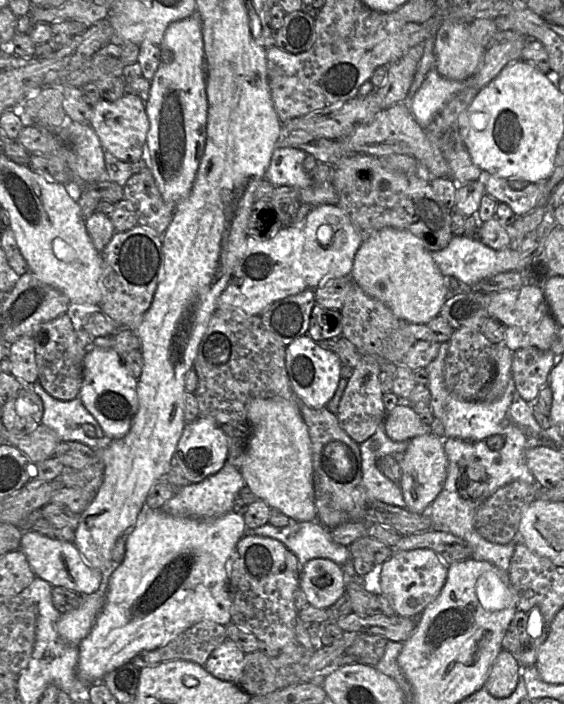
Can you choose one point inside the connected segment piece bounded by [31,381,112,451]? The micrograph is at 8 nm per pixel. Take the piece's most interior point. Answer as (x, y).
(67, 418)

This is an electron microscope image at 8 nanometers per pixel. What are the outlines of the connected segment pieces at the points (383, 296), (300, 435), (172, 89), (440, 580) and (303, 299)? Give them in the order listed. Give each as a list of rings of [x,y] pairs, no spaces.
[[[385,227],[366,238],[359,247],[351,277],[366,294],[383,302],[406,322],[427,324],[440,315],[448,299],[445,278],[420,239],[412,233]]]
[[[254,398],[249,402],[247,417],[250,436],[245,459],[240,468],[245,485],[252,490],[259,500],[264,501],[271,509],[283,512],[291,520],[298,522],[317,521],[311,441],[307,425],[296,404],[282,398]]]
[[[198,14],[172,22],[165,32],[160,48],[160,66],[151,81],[150,95],[146,101],[149,130],[145,158],[147,168],[152,172],[162,197],[178,204],[191,191],[206,143],[208,98],[202,23]]]
[[[432,549],[394,552],[382,565],[381,591],[389,598],[397,615],[417,617],[441,593],[447,579],[447,571],[448,565]]]
[[[308,289],[274,302],[260,318],[267,330],[287,346],[306,334],[315,305],[315,290]]]

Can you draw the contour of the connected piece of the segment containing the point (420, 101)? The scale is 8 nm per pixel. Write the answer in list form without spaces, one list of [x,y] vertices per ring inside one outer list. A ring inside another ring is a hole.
[[[432,68],[411,101],[415,121],[421,128],[427,128],[435,115],[467,86],[468,81],[445,78]]]

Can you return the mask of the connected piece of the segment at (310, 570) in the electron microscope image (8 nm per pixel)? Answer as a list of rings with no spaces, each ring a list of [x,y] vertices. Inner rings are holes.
[[[315,558],[301,567],[299,588],[305,593],[308,604],[328,609],[346,592],[346,576],[341,565],[326,558]]]

